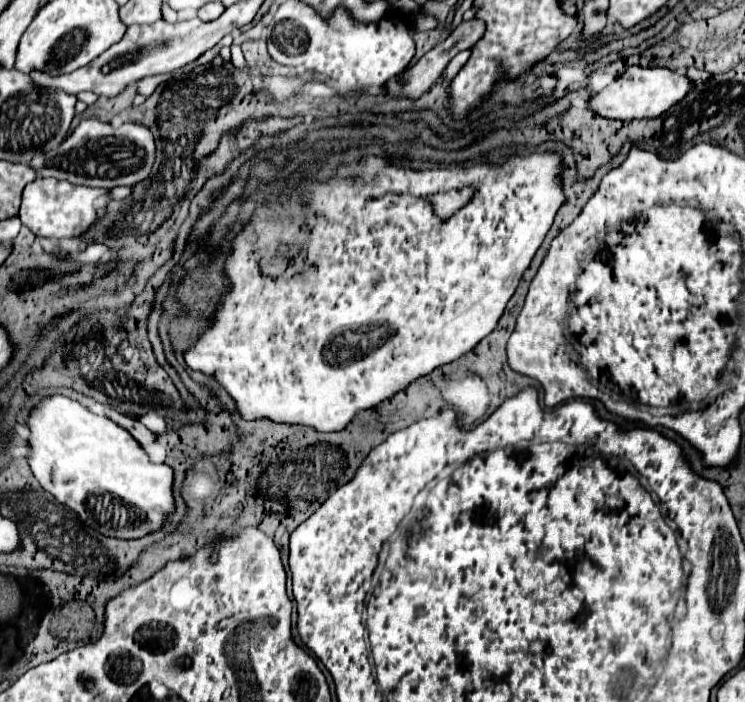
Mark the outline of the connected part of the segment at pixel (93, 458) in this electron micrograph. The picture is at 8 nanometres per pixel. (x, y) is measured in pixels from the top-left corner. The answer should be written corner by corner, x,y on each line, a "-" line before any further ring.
50,394
32,408
26,426
30,430
28,464
32,474
46,492
50,492
66,508
74,510
82,518
82,522
86,522
92,530
104,536
124,538
124,540
142,538
150,532
160,530
166,514
174,510
174,500
170,490
172,468
166,464
150,462
148,454
130,436
130,432
114,424
110,418
96,416
88,408
66,396

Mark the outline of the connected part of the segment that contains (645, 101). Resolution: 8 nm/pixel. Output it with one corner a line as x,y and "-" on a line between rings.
630,66
622,76
618,76
612,84
602,88
600,92
592,94
588,100
588,106
594,114
602,118
614,118
614,120
630,120
630,118
654,118
658,114
664,114
674,102
680,102
686,96
688,80
680,74
674,74
668,68
642,68
642,66

